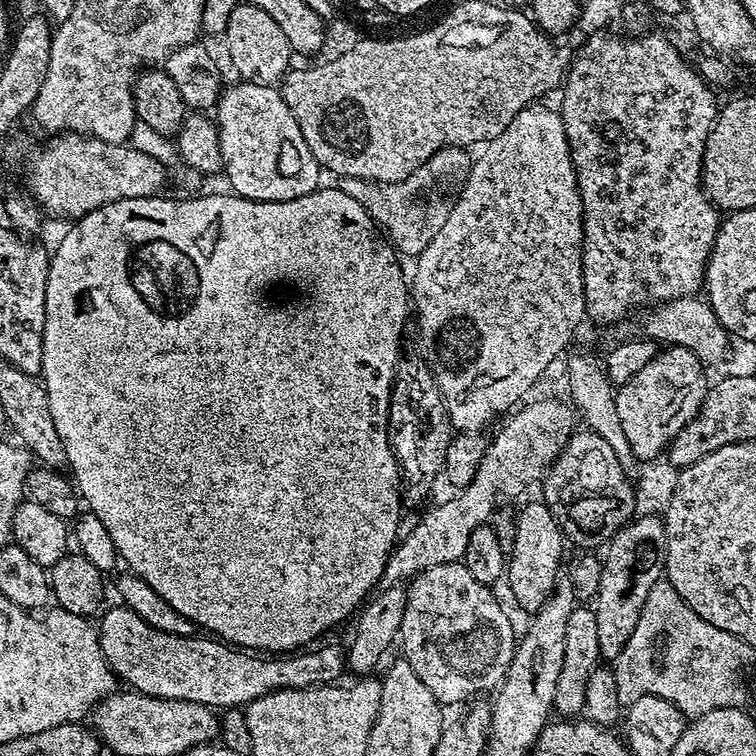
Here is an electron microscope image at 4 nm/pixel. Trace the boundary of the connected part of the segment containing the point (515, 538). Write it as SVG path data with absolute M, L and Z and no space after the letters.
M543 502L528 504L516 516L516 533L512 536L512 557L506 560L506 581L516 604L527 614L536 613L556 589L561 575L560 559L566 541L552 511Z

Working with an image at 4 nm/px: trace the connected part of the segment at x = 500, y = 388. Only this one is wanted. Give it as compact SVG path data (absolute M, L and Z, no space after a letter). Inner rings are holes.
M541 106L522 109L498 138L488 141L479 149L480 157L471 161L467 169L468 181L456 200L456 205L446 212L442 226L430 246L415 257L416 269L410 272L410 304L414 309L414 324L420 331L422 359L434 374L438 390L448 411L448 421L457 433L480 432L495 416L503 417L511 413L525 399L524 395L540 380L540 375L559 358L565 355L564 347L572 340L576 327L586 320L584 303L584 279L582 278L582 254L584 253L584 211L582 198L576 181L576 171L572 165L570 146L566 142L566 130L559 111Z

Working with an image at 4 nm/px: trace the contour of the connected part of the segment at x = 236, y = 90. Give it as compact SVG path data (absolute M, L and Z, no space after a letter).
M235 83L221 91L214 107L216 127L220 129L222 172L228 175L229 189L258 202L286 202L315 192L322 184L320 163L310 154L310 146L306 146L279 87Z

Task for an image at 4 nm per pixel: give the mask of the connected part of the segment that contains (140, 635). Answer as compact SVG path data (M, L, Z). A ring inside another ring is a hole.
M117 607L108 613L105 611L98 620L102 654L117 677L143 696L198 702L213 710L243 709L250 702L283 688L335 685L339 681L336 679L346 672L343 647L328 644L325 648L313 647L297 654L253 654L208 634L179 636L163 633L147 625L134 610Z

